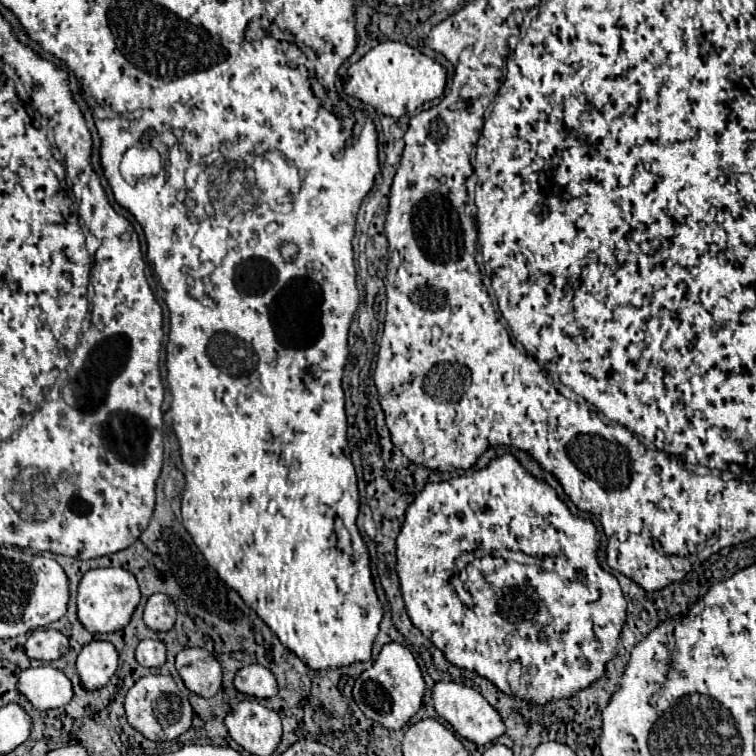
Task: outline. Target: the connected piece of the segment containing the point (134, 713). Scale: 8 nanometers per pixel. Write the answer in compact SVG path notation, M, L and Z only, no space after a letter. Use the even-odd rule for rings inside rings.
M165 675L141 677L125 695L125 713L129 725L151 741L177 739L181 733L185 733L191 727L191 717L193 717L193 709L187 695L179 691L173 677Z

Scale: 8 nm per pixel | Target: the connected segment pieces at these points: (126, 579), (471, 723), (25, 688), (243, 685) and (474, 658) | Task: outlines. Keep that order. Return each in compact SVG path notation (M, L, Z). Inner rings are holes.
M91 569L83 575L77 589L77 617L89 633L113 633L123 629L141 599L135 577L125 569Z
M439 681L439 683L435 683L435 687L431 691L431 705L461 737L465 737L477 745L487 745L505 733L505 723L503 723L501 715L497 715L497 711L493 711L493 707L489 707L487 699L473 687Z
M47 665L21 671L17 691L25 695L37 711L63 707L73 697L71 681L65 677L65 673Z
M247 665L235 673L233 685L237 691L257 697L257 699L267 699L277 693L277 681L273 673L261 665Z
M503 453L501 457L491 459L489 465L479 469L479 471L471 471L471 473L465 473L461 477L451 477L449 481L427 483L417 493L415 501L407 507L405 521L401 525L401 531L397 535L395 545L397 545L397 567L395 569L397 569L397 575L399 575L399 587L401 587L401 595L403 595L403 601L405 601L405 611L409 615L409 619L413 621L413 625L445 655L445 659L449 663L463 667L463 669L469 669L469 671L475 671L477 675L485 677L499 691L503 691L507 695L513 695L513 697L523 699L523 701L539 703L539 705L549 703L549 701L569 699L569 697L577 695L581 689L599 681L605 675L605 665L617 655L619 635L621 635L621 629L623 629L625 619L627 619L627 613L625 613L627 601L623 597L623 591L621 591L615 575L605 571L597 561L597 551L599 551L599 545L601 545L601 535L599 535L597 527L593 525L591 519L575 517L569 511L569 507L559 499L555 489L551 485L547 485L543 479L533 477L511 453ZM467 553L473 553L473 559L469 563L465 563L459 577L463 581L463 587L473 597L471 609L461 603L453 585L449 583L457 559L467 555ZM517 659L521 659L521 665L523 665L521 667L521 681L519 681L519 689L511 691L511 685L507 681L507 671L509 671L511 661L517 661Z

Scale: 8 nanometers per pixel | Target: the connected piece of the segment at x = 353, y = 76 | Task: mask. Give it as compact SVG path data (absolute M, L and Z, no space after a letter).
M403 41L379 43L357 63L353 63L347 69L347 75L349 77L345 81L345 93L361 99L363 103L373 105L377 111L389 117L407 115L421 107L425 101L443 95L447 81L447 69L443 65L439 65L437 61L423 55L419 49L409 47Z

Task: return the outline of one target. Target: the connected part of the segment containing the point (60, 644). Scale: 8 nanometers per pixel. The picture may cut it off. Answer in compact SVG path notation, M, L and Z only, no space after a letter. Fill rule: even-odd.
M35 629L25 643L25 653L31 659L39 661L55 661L69 651L69 641L63 633L51 629Z

